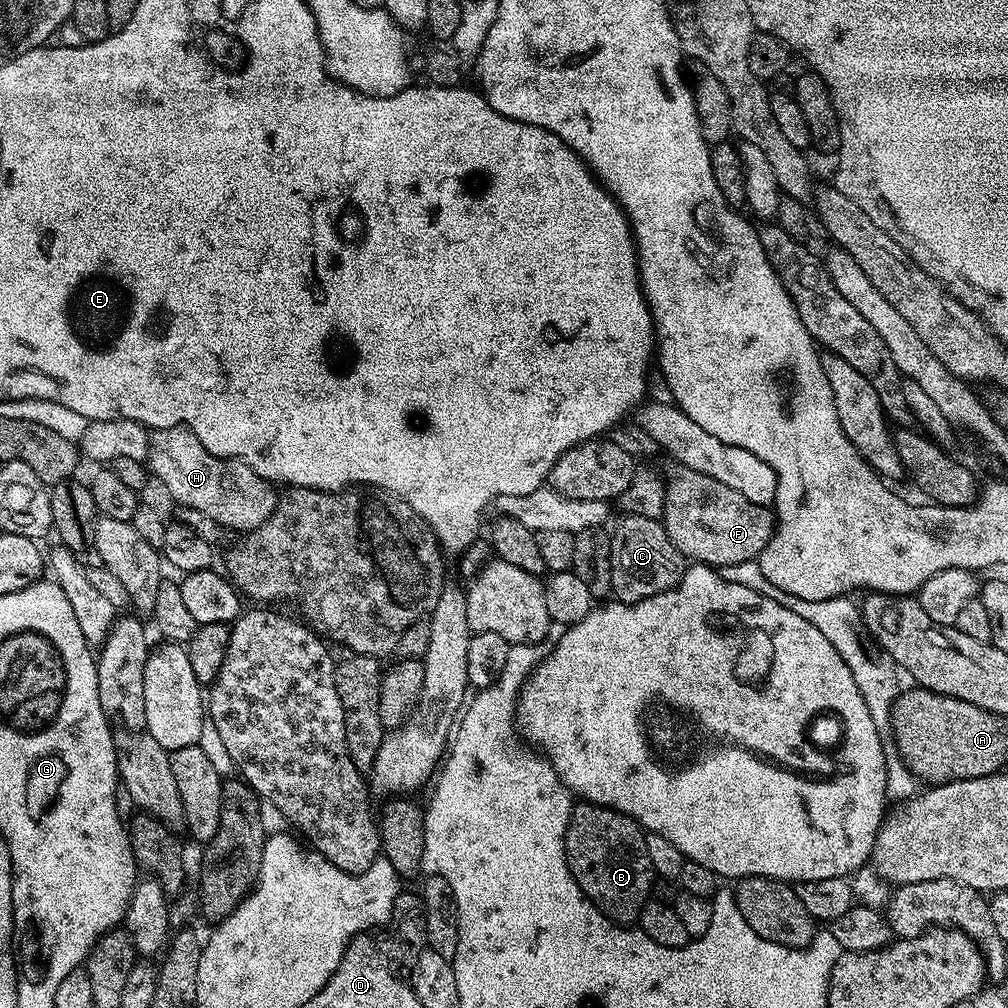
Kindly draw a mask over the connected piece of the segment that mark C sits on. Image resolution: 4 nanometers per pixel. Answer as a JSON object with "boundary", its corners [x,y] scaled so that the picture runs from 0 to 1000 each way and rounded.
{"boundary":[[[618,511],[606,529],[607,585],[612,596],[631,599],[670,583],[681,566],[681,557],[665,537],[658,519],[647,513]]]}

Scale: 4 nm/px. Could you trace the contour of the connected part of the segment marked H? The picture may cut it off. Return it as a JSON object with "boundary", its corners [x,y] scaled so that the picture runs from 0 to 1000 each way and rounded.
{"boundary":[[[185,423],[154,426],[149,433],[146,459],[150,471],[163,479],[179,502],[212,514],[219,525],[232,524],[236,530],[250,528],[274,505],[276,488],[269,476],[261,476],[239,456],[219,456],[208,450]]]}

